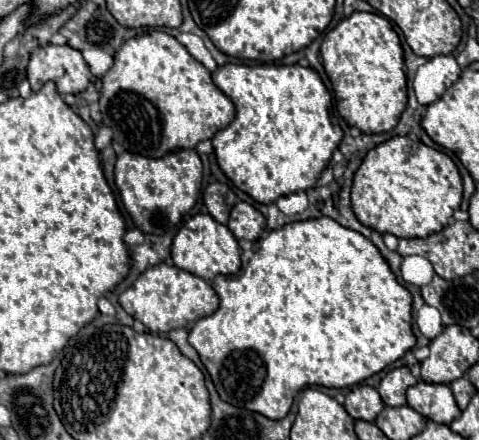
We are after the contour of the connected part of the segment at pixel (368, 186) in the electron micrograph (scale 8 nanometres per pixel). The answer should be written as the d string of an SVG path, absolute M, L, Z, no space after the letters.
M393 136L371 148L355 172L351 202L361 224L397 238L425 238L441 232L463 200L463 180L455 162L441 150L409 136Z

